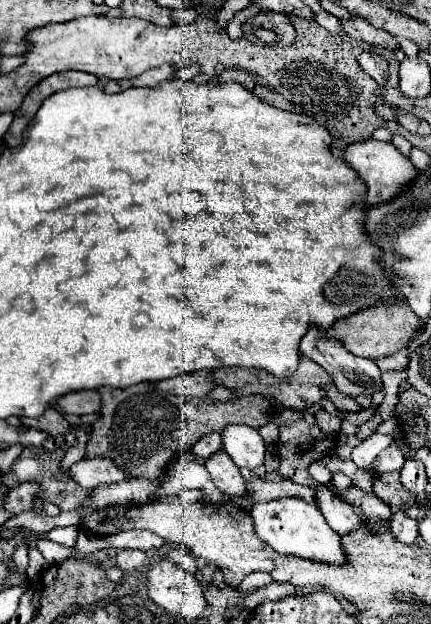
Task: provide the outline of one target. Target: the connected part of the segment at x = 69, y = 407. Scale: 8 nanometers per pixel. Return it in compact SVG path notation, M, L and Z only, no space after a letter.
M78 391L72 395L66 395L58 403L66 413L74 415L88 415L88 413L98 413L100 411L100 393L98 391Z

